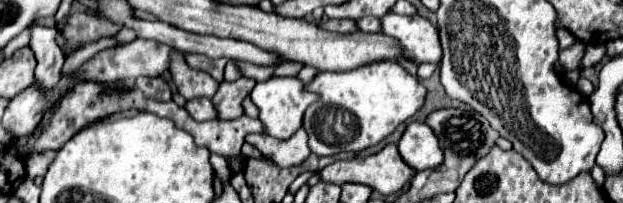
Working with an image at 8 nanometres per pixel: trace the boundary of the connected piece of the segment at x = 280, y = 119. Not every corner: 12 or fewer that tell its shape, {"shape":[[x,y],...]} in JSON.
{"shape":[[297,77],[257,83],[263,135],[289,139],[317,95]]}

